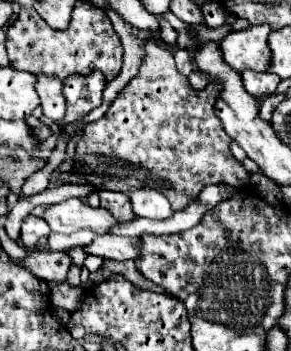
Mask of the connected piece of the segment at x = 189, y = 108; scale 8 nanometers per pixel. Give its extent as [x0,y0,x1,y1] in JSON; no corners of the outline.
[76,41,250,211]

